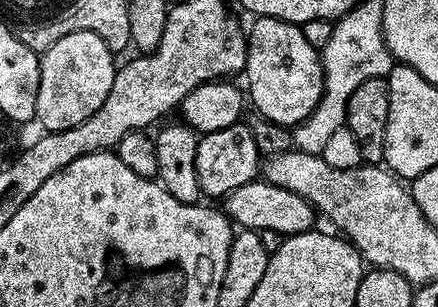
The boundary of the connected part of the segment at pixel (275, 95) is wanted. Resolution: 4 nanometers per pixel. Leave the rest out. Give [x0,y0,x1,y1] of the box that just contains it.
[242,17,324,128]

